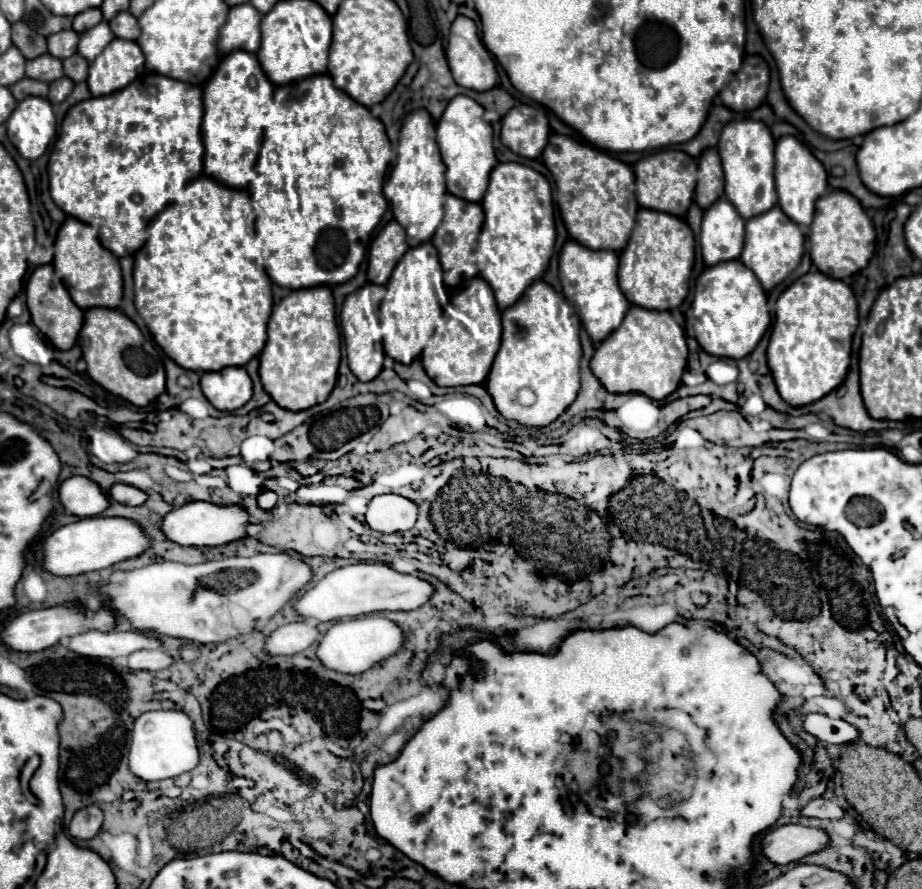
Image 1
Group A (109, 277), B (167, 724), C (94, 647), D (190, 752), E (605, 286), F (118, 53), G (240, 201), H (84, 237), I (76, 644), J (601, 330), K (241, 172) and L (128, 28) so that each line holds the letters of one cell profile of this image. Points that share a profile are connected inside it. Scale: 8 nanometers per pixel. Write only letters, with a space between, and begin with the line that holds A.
A H
B D
C I
E J
F
G
K
L

